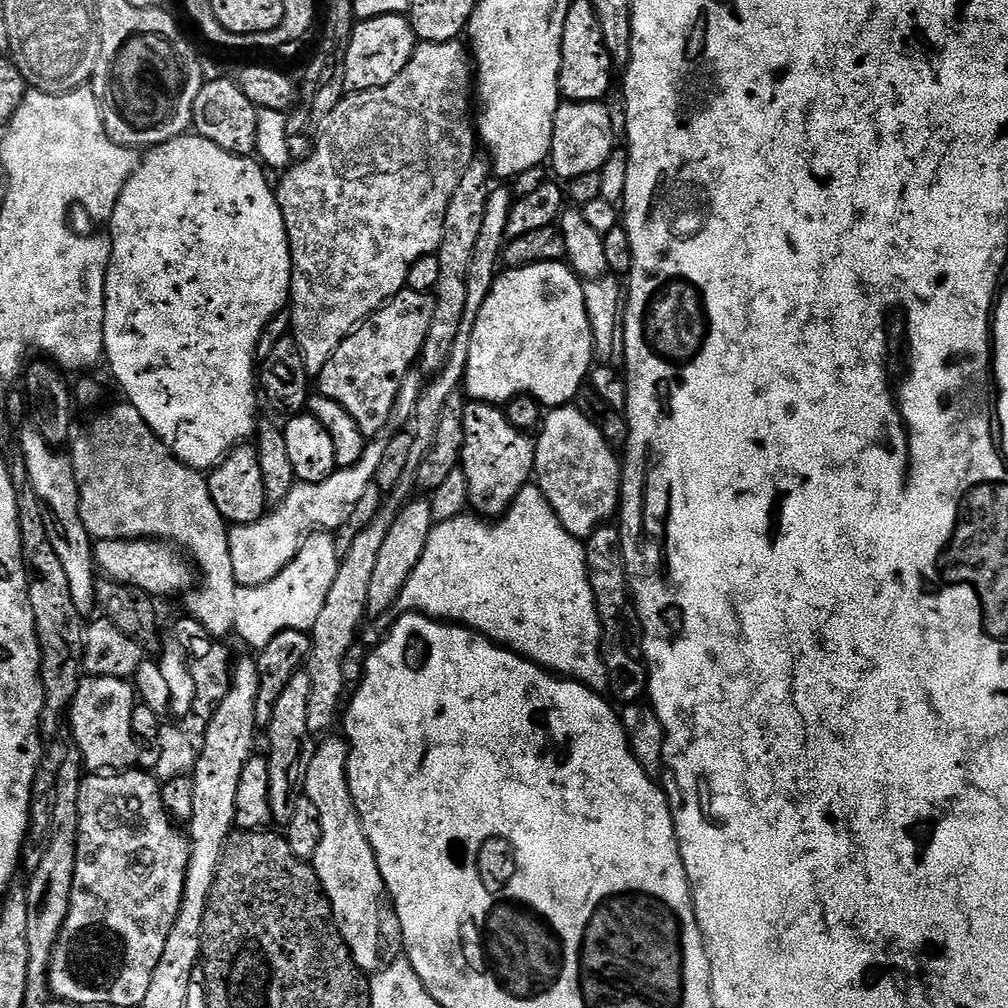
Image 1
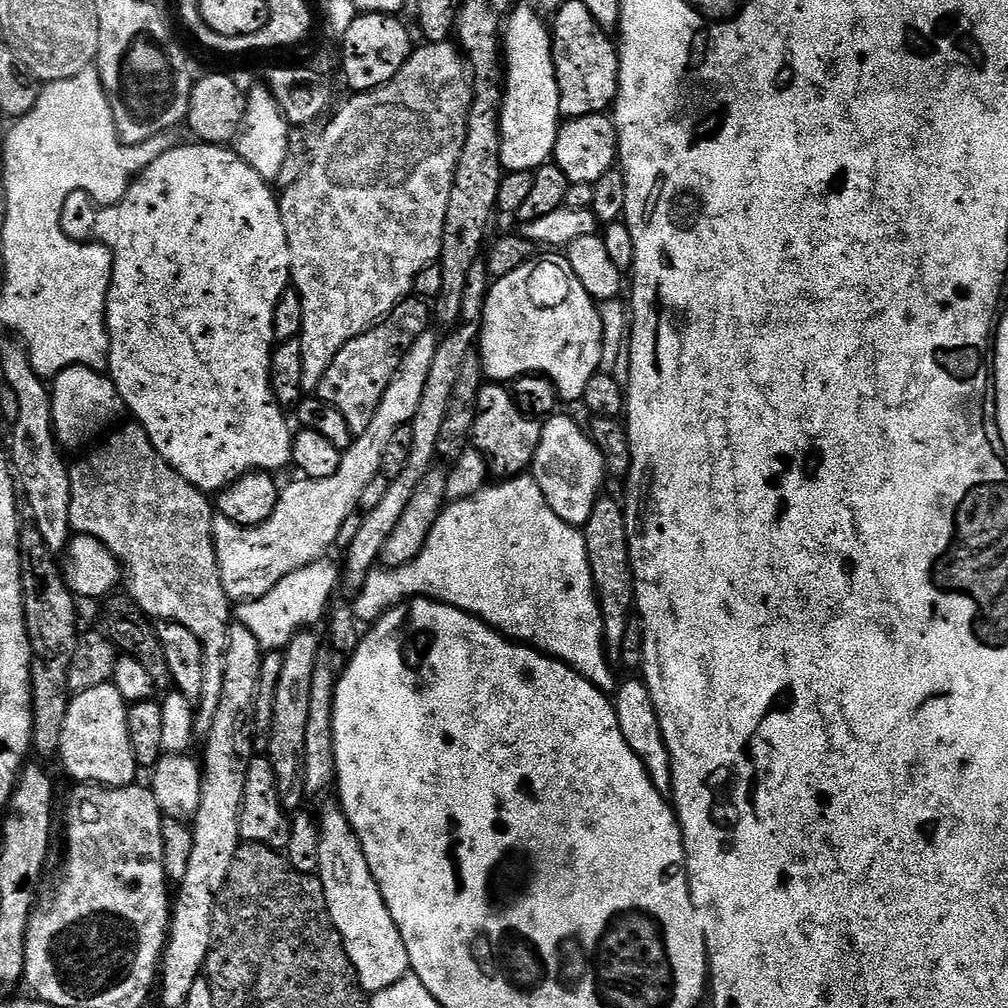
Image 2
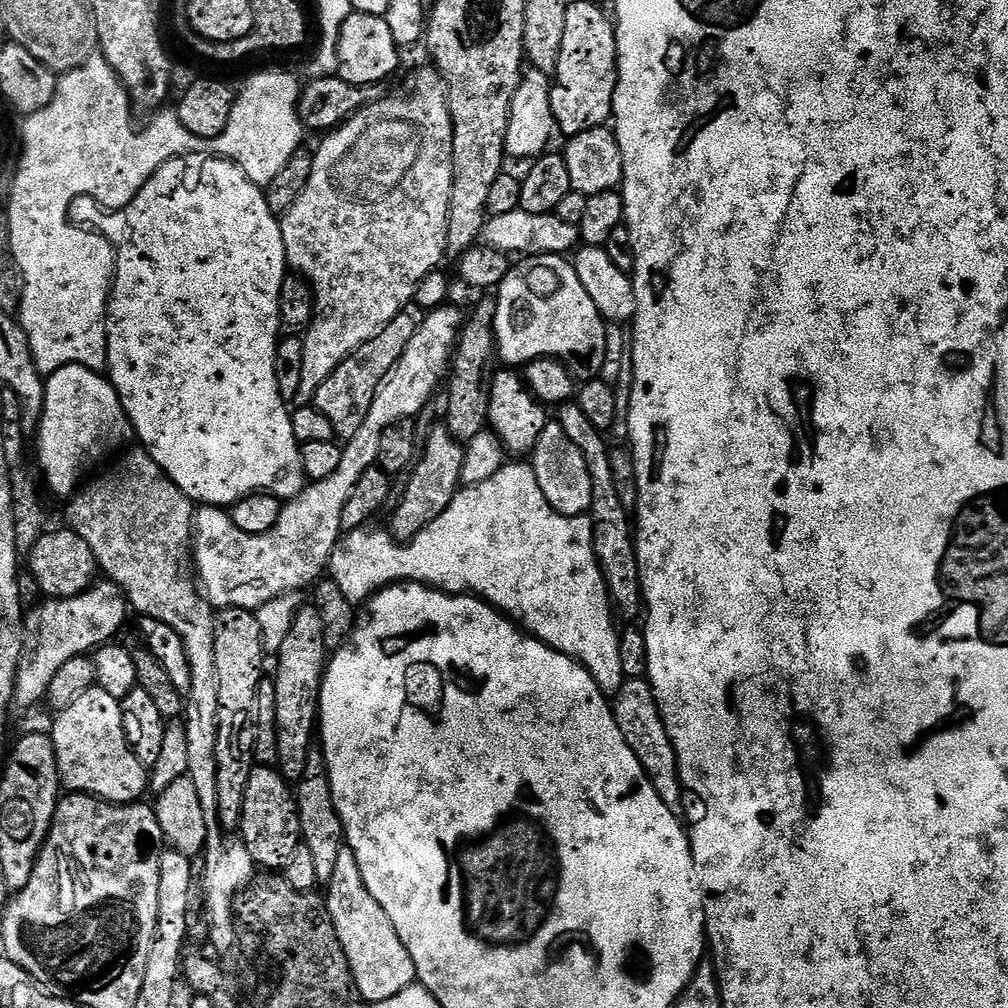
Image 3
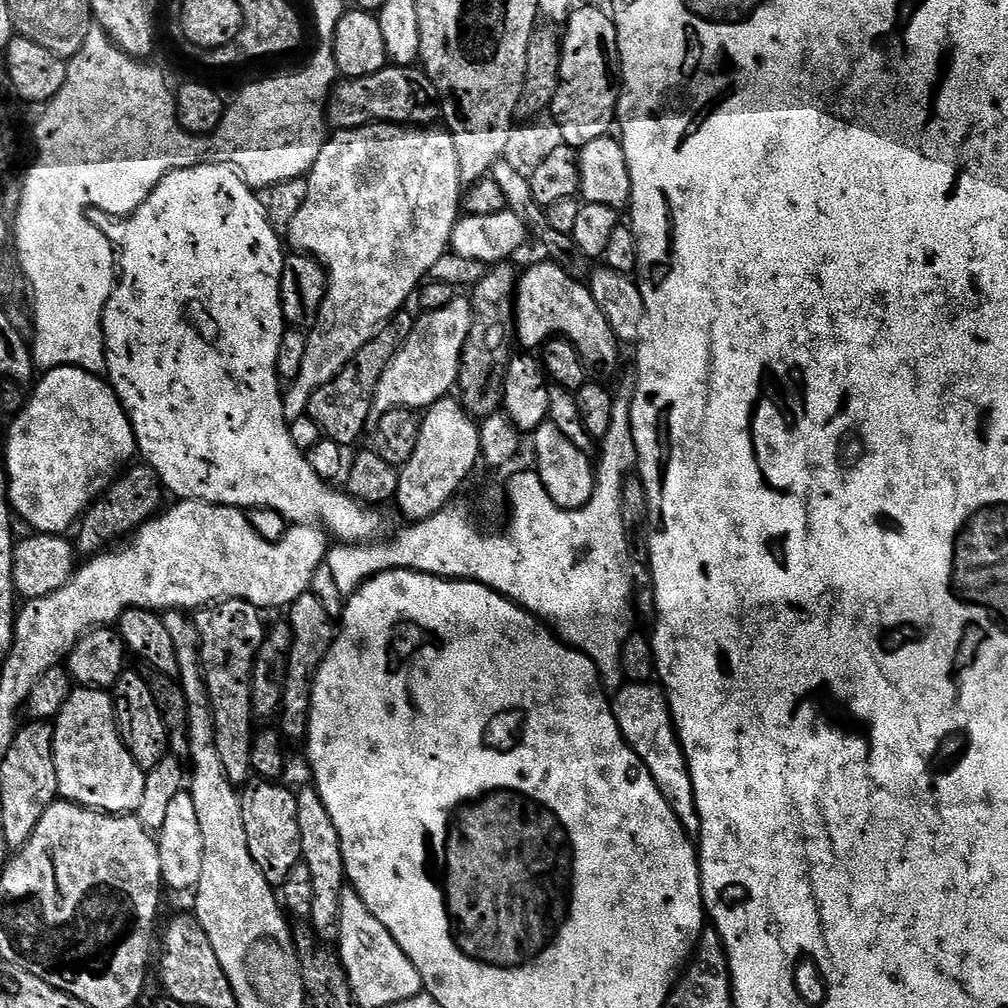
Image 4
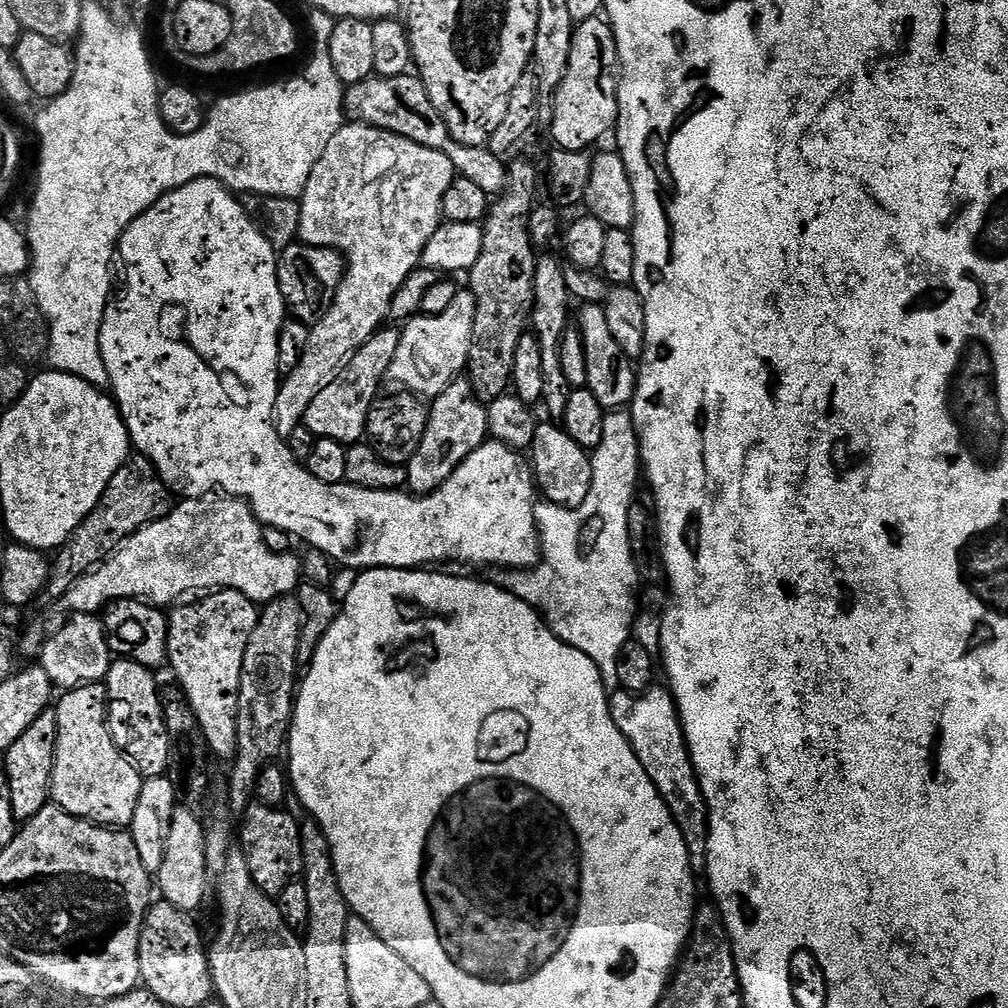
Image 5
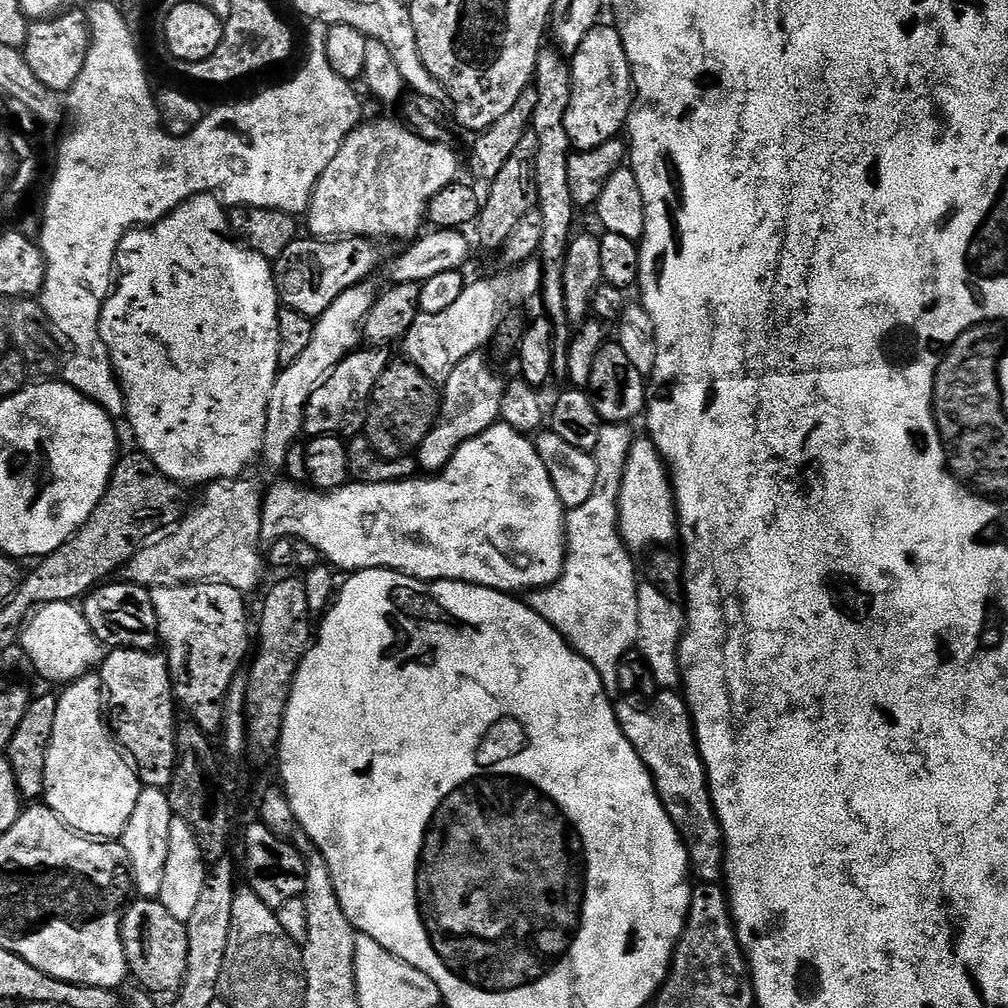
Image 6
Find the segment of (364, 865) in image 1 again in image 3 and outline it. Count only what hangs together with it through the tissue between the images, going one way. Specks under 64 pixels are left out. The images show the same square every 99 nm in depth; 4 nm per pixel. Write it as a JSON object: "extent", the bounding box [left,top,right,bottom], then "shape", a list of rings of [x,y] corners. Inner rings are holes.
{"extent":[326,846,417,1006],"shape":[[[347,846],[342,854],[338,854],[334,878],[327,880],[326,888],[332,925],[342,942],[342,950],[350,962],[354,982],[364,1001],[372,1006],[386,1002],[386,998],[394,998],[394,994],[402,994],[402,990],[417,983],[416,967],[406,946],[402,946],[402,938],[398,938],[398,930],[394,930],[394,922],[386,918],[386,910],[382,910],[382,906],[374,902],[374,894],[366,890],[362,870],[358,870],[358,862]]]}

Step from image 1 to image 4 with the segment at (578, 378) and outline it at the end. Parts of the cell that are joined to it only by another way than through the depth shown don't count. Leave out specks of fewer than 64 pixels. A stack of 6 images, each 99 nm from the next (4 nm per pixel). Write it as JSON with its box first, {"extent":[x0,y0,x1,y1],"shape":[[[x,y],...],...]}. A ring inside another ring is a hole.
{"extent":[514,264,621,382],"shape":[[[536,264],[533,268],[528,268],[519,273],[516,285],[516,295],[514,297],[514,340],[517,345],[521,344],[521,349],[536,350],[543,345],[544,341],[553,338],[563,338],[573,344],[582,358],[585,369],[592,372],[593,377],[601,381],[608,382],[608,379],[617,375],[620,364],[621,341],[617,340],[614,330],[610,330],[610,322],[606,322],[606,314],[598,310],[598,302],[594,302],[592,291],[587,283],[575,280],[564,268],[559,268],[556,264]]]}

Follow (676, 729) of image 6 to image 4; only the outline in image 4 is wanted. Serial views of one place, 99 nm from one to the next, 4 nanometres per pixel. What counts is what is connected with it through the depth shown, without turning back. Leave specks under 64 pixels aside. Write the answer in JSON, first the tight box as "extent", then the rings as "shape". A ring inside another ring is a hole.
{"extent":[610,683,700,838],"shape":[[[625,683],[610,700],[612,713],[624,735],[624,741],[631,746],[634,754],[650,770],[662,798],[674,810],[678,822],[688,833],[696,838],[700,834],[700,815],[694,798],[694,782],[688,773],[688,763],[684,751],[676,737],[676,726],[672,722],[672,711],[668,708],[668,697],[659,683]]]}

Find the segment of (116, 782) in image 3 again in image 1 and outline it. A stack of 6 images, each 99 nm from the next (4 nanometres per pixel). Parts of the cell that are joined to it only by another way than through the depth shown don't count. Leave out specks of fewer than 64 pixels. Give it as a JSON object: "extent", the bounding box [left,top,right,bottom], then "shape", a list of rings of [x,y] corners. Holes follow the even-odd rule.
{"extent":[70,675,138,770],"shape":[[[85,675],[80,681],[76,697],[72,700],[70,709],[70,728],[72,724],[72,736],[74,746],[82,754],[85,769],[88,770],[132,770],[137,767],[136,743],[130,730],[130,718],[132,711],[136,709],[138,697],[133,685],[126,680],[118,678],[98,678]]]}

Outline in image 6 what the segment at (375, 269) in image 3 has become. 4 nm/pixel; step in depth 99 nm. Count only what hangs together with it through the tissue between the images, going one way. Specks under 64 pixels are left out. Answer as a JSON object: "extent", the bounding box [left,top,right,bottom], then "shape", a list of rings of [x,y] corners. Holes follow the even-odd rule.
{"extent":[263,120,457,466],"shape":[[[376,120],[373,124],[364,122],[344,139],[342,146],[334,154],[334,158],[328,163],[324,173],[318,178],[318,182],[312,191],[312,200],[308,204],[306,219],[308,219],[308,228],[312,231],[309,233],[313,237],[347,238],[349,236],[366,236],[369,240],[377,242],[385,242],[384,240],[404,240],[403,242],[408,242],[421,235],[422,229],[420,227],[425,227],[430,198],[434,198],[434,194],[438,194],[438,190],[442,190],[446,185],[453,183],[457,179],[456,152],[452,148],[447,148],[449,146],[447,143],[422,138],[417,132],[413,132],[411,128],[403,123],[400,124],[395,124],[392,120]],[[357,286],[346,290],[329,308],[314,320],[314,335],[310,337],[306,350],[298,362],[281,367],[276,374],[274,390],[270,390],[270,402],[266,414],[264,431],[263,459],[268,459],[276,466],[283,465],[286,454],[292,444],[301,439],[304,430],[304,411],[306,402],[320,383],[362,344],[362,329],[366,314],[370,314],[377,293],[371,292],[368,286]]]}

